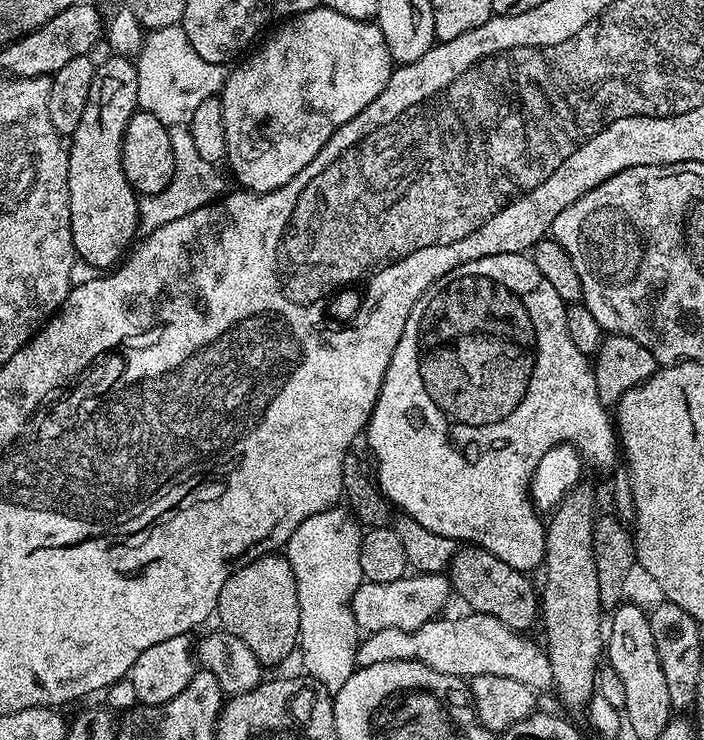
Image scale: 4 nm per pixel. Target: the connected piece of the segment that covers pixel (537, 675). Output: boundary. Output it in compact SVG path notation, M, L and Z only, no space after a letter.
M468 612L462 618L442 620L435 618L412 632L400 628L387 628L369 633L357 645L356 663L359 667L377 665L386 661L410 661L434 669L447 676L471 678L482 674L495 674L522 682L532 691L553 689L553 674L548 655L541 645L536 646L529 637L510 630L490 615Z

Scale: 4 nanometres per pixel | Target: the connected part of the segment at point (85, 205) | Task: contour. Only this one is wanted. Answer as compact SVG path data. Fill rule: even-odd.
M115 54L109 57L96 64L90 98L86 98L86 110L82 110L82 122L78 122L78 130L74 130L67 145L74 250L83 263L98 270L111 269L125 259L137 239L136 227L139 229L142 224L138 193L122 170L124 131L138 110L138 74L131 59Z

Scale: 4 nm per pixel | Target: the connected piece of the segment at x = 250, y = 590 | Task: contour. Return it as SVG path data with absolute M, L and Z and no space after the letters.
M269 554L240 565L226 578L216 599L215 615L227 635L246 642L261 665L280 664L295 653L300 639L300 611L294 570L287 555Z

